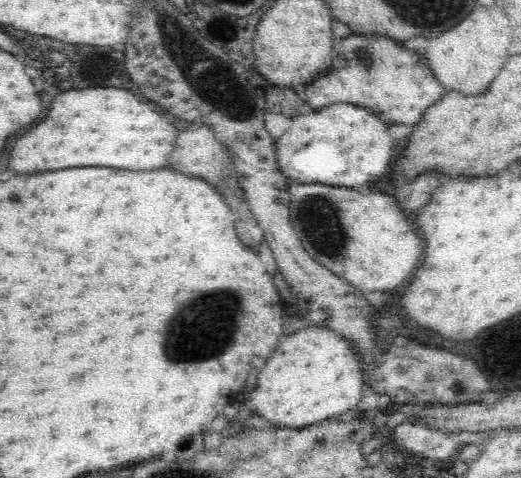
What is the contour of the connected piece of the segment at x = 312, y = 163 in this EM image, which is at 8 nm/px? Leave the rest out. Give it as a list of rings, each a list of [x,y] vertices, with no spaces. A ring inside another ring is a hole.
[[[332,104],[292,118],[292,126],[274,146],[278,166],[288,178],[330,186],[364,186],[390,170],[402,144],[390,136],[388,126],[376,114],[352,104]]]

